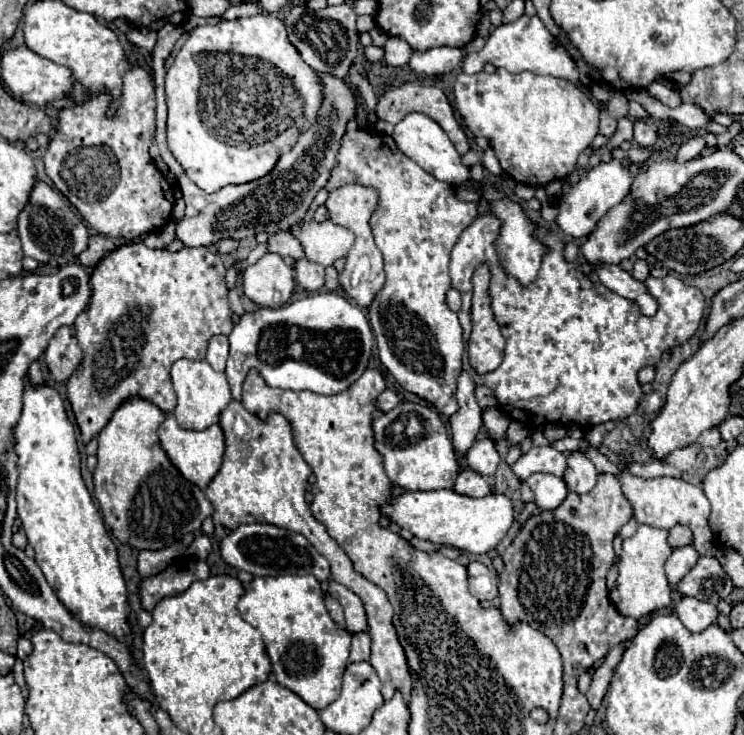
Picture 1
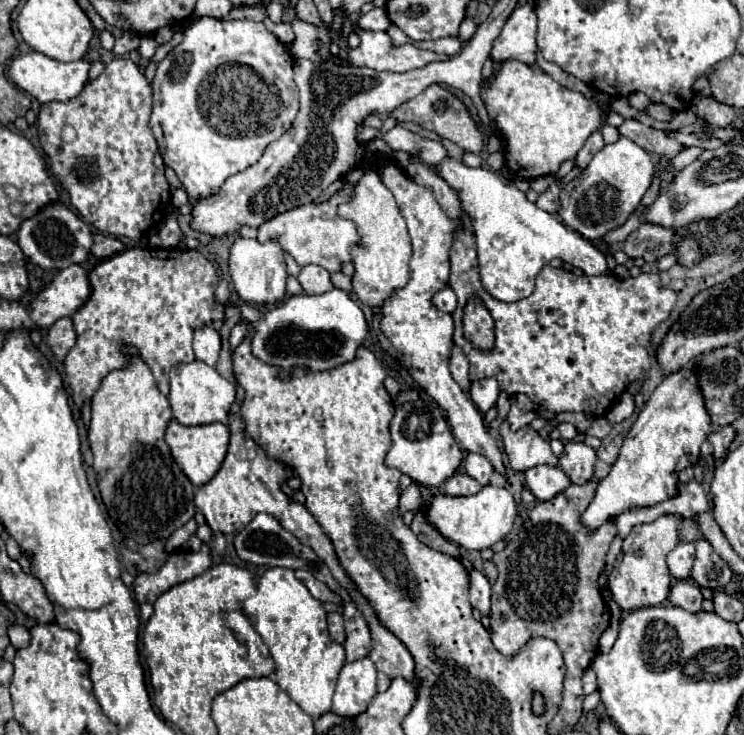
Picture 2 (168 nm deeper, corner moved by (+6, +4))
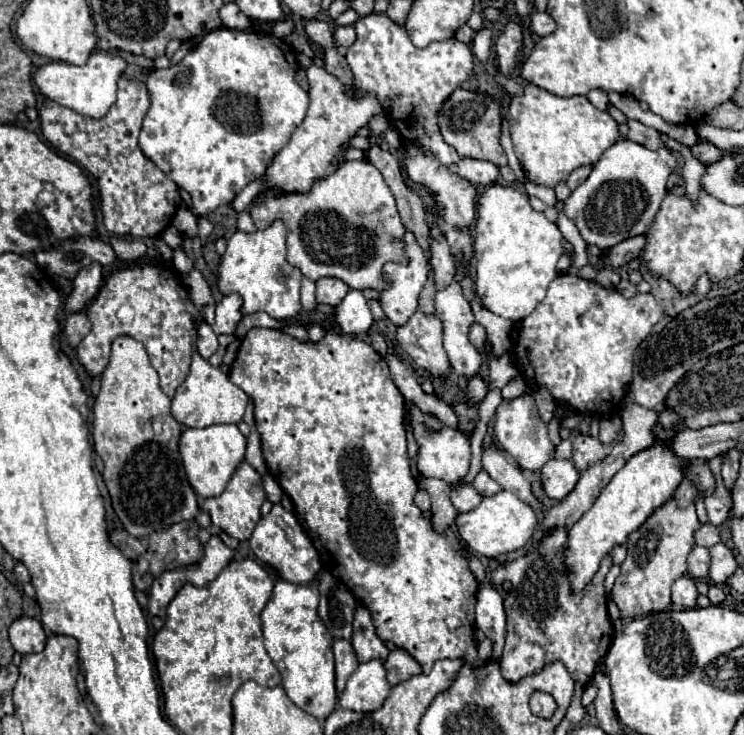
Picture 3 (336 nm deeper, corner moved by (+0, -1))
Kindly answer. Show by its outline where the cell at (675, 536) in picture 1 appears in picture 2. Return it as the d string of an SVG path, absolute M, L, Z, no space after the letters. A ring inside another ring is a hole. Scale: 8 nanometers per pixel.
M684 520L680 524L680 540L682 542L696 542L698 538L702 538L702 534L698 530L698 524L692 522L692 520Z

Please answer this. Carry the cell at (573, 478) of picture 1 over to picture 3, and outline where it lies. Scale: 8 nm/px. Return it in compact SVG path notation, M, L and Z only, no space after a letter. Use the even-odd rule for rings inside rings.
M576 435L572 439L572 443L574 443L574 457L572 457L572 461L574 461L578 471L586 471L586 467L592 467L602 457L608 455L606 445L602 445L596 437Z

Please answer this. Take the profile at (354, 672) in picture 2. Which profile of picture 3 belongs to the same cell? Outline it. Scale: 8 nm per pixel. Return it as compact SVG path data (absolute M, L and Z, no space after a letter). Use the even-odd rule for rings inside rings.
M374 659L360 663L354 675L348 679L348 685L340 697L340 707L360 713L372 713L382 707L390 689L392 687L386 679L382 661Z

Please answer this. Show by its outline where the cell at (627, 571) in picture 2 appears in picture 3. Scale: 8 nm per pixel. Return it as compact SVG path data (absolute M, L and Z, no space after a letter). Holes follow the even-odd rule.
M686 461L684 479L676 487L674 497L658 507L638 531L634 531L626 541L626 561L622 563L622 573L614 583L612 599L620 607L622 617L642 617L652 611L664 611L670 605L670 587L674 579L682 577L688 569L686 557L694 547L694 531L700 527L696 517L696 497L710 497L714 493L714 475L708 461Z

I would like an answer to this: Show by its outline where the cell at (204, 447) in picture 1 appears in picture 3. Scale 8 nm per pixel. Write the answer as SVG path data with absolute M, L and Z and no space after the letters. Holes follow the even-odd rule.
M218 423L204 429L184 429L180 437L180 455L184 471L190 487L200 499L216 497L226 489L230 477L244 461L244 453L246 453L246 437L240 433L238 425Z

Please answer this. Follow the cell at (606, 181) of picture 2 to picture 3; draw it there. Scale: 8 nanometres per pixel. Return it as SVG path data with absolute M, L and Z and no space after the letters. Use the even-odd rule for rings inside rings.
M620 139L604 151L588 179L568 197L564 203L564 215L578 227L588 245L596 245L602 251L624 239L644 235L660 209L666 195L668 175L674 169L676 155L668 147L654 151L634 141Z

